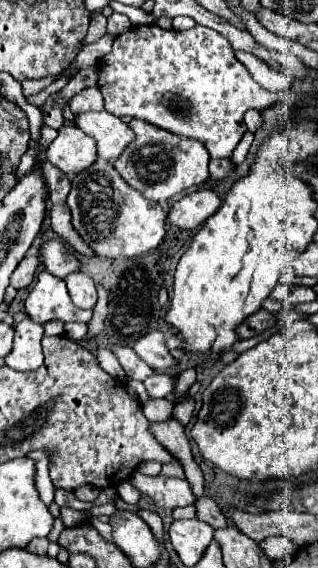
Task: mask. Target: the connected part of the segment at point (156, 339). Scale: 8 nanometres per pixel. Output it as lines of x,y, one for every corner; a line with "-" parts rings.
149,332
145,336
141,336
135,342
135,352
155,370
167,372
173,366
177,366
177,360
173,360
167,344
165,344
165,336
163,332

